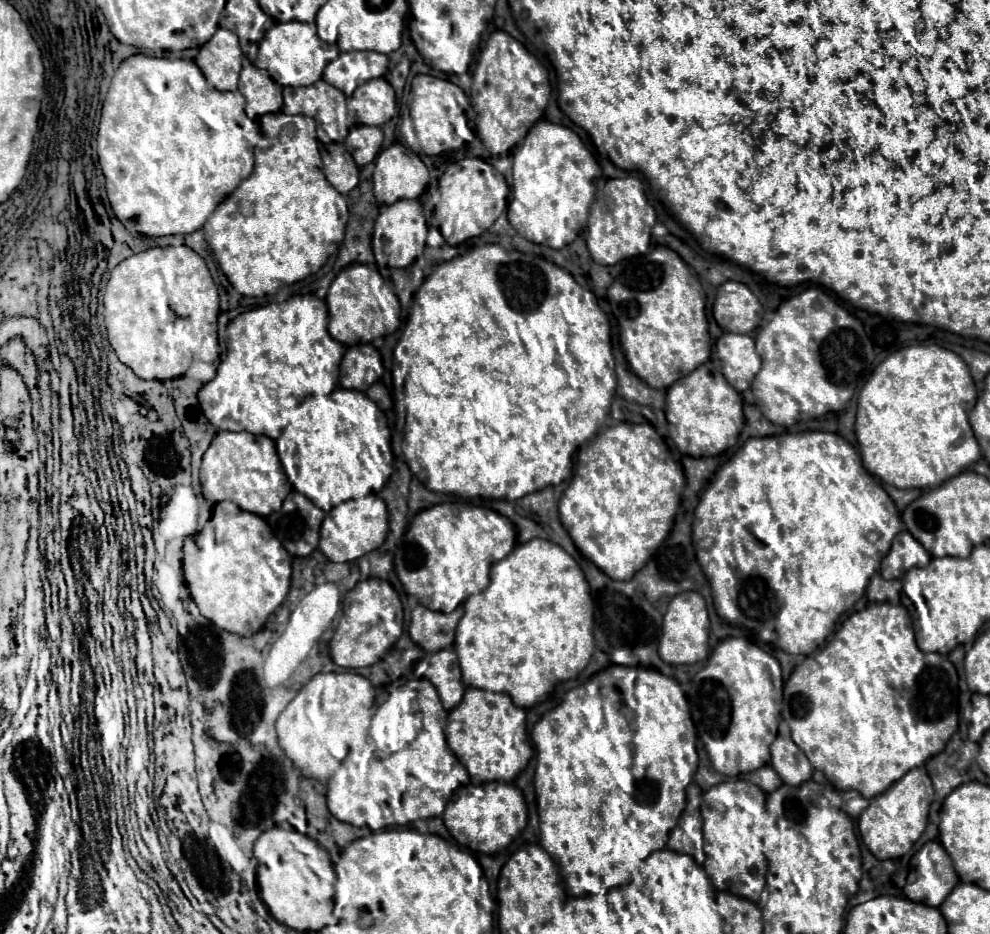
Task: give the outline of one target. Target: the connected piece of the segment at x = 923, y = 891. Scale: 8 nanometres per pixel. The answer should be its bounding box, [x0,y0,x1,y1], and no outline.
[904,842,958,906]

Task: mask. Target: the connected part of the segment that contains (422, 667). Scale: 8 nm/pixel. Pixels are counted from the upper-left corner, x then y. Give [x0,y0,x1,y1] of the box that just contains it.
[414,648,464,710]

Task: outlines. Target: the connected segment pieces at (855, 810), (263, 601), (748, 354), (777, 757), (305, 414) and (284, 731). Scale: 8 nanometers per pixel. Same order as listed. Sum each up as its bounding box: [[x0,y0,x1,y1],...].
[[842,790,870,818],[184,502,292,636],[716,332,760,392],[770,722,812,786],[276,388,394,512],[276,672,398,782]]

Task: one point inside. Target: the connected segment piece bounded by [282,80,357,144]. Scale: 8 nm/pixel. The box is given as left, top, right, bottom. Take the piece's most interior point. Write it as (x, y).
(329, 107)

